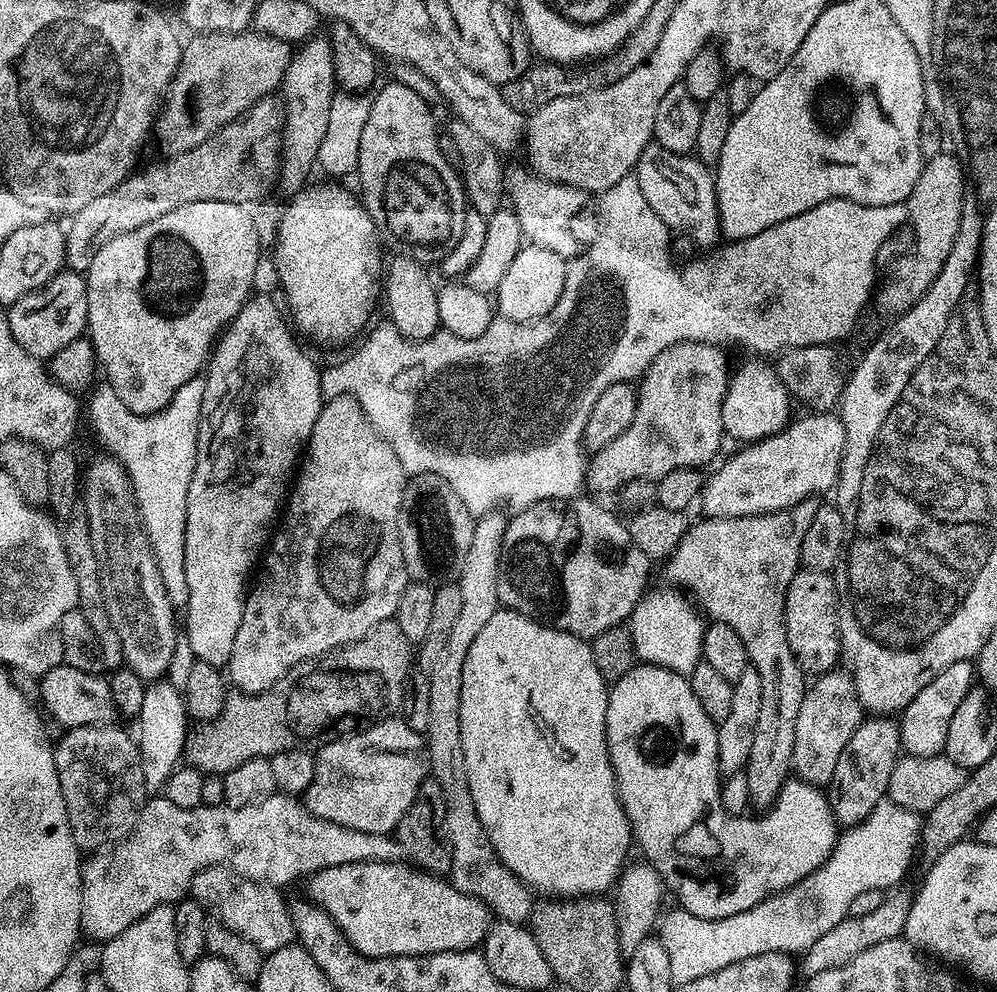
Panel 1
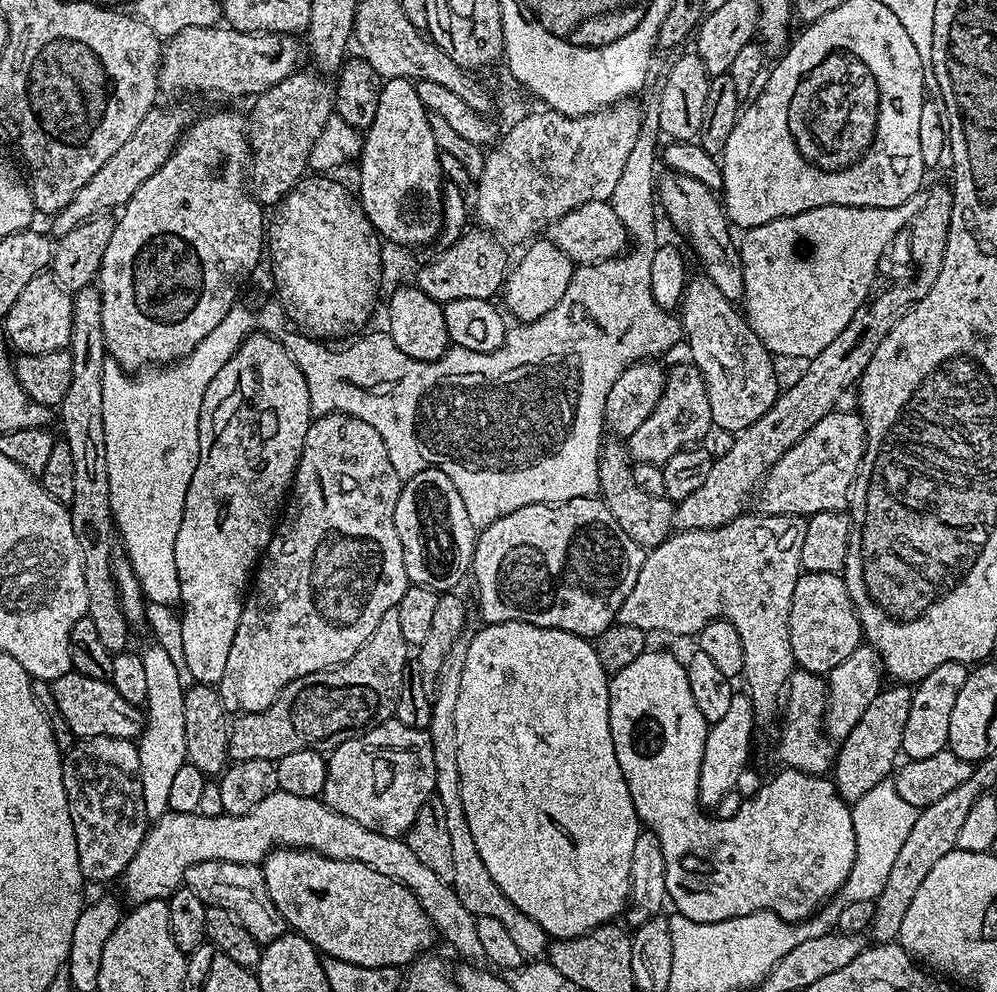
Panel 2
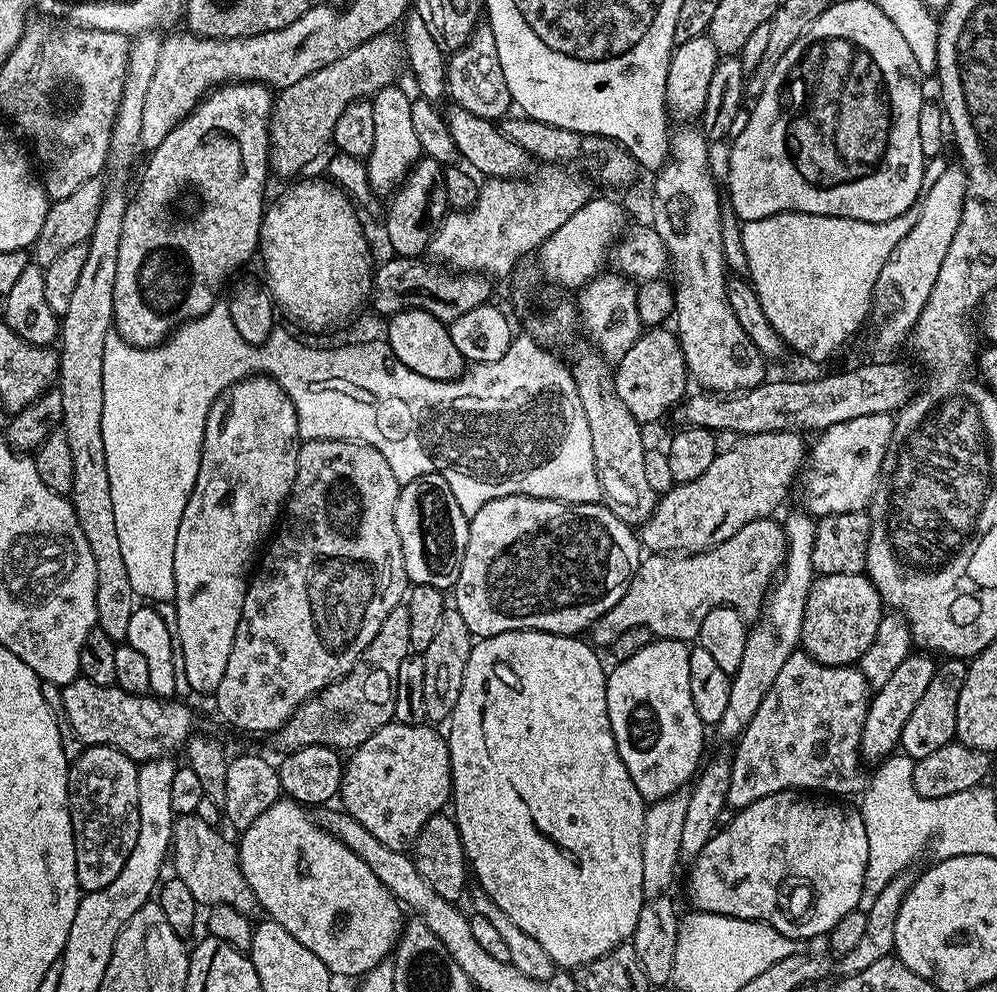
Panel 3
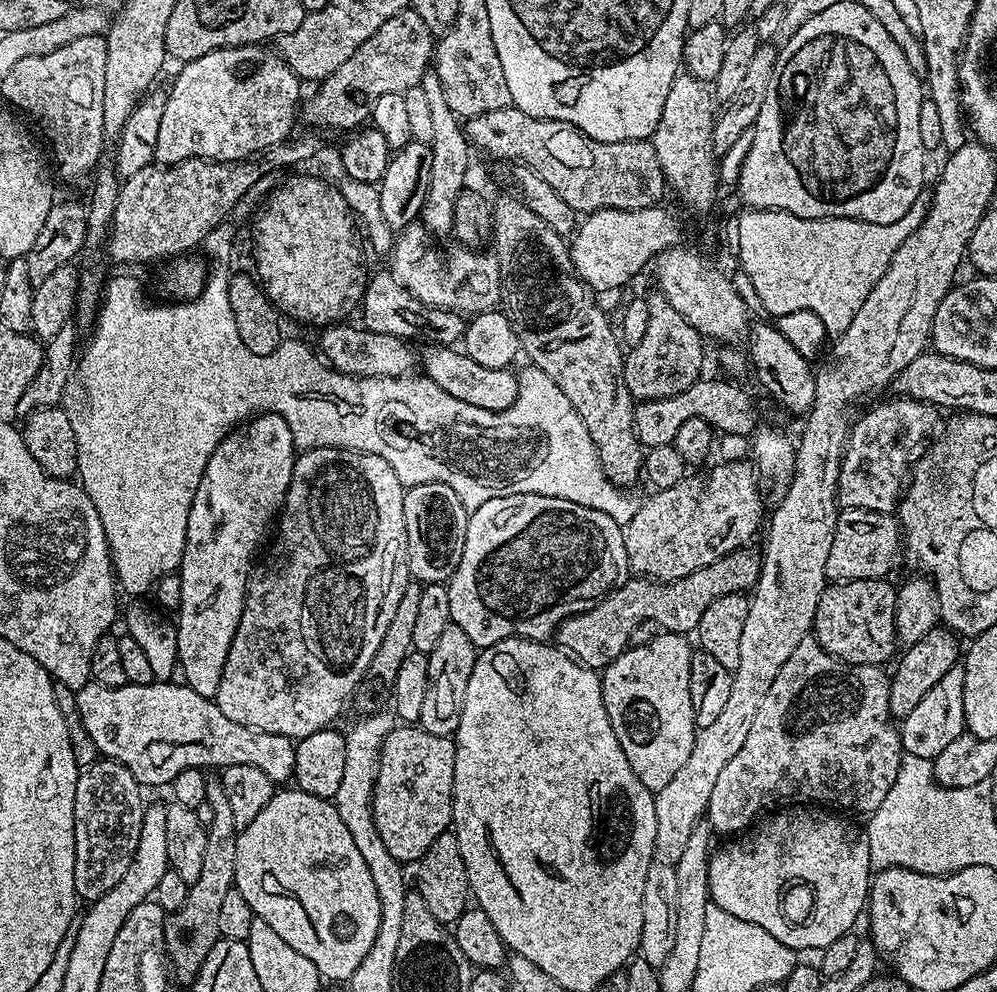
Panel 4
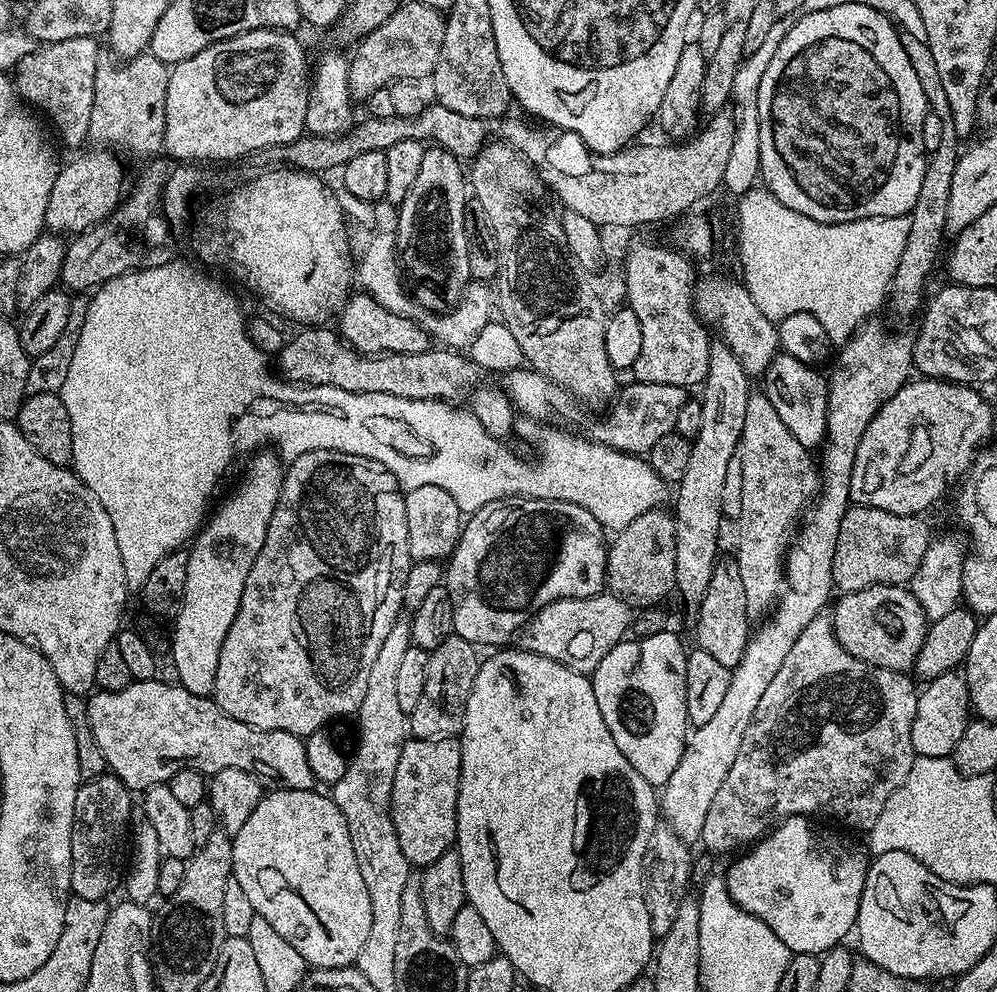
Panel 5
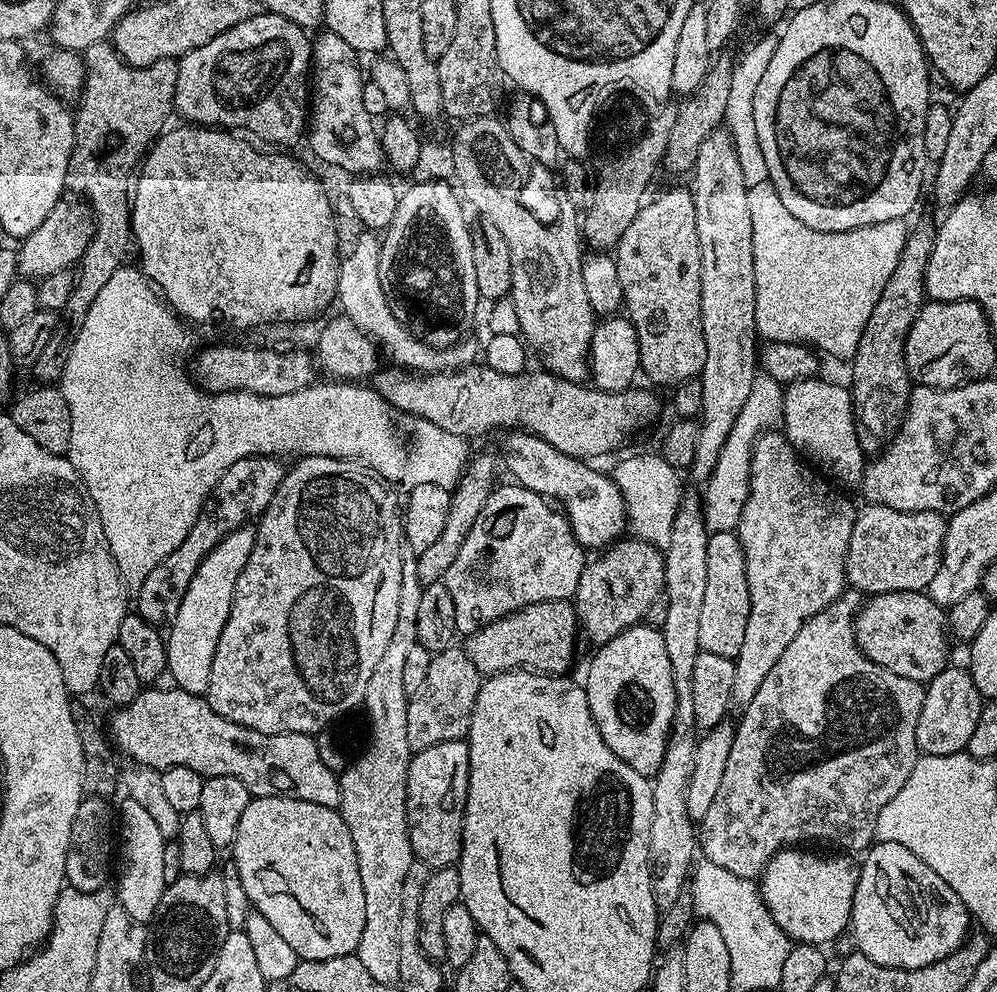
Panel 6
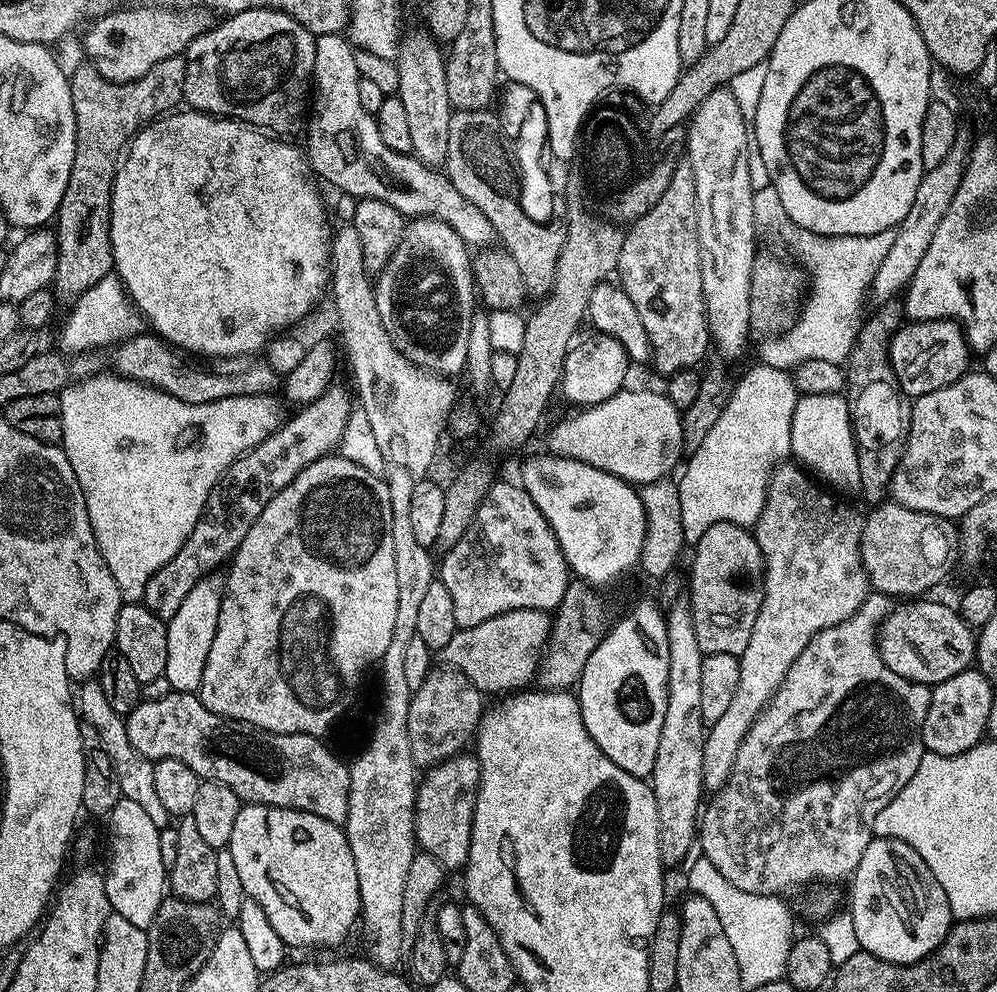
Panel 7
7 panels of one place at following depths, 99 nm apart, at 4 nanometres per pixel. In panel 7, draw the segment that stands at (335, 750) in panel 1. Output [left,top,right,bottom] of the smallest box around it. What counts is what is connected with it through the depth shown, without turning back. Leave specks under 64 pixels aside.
[414,755,480,870]

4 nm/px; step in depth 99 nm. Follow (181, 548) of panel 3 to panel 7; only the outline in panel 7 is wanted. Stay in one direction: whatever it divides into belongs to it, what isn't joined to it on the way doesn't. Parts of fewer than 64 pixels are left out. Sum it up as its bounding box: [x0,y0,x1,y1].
[164,582,222,693]

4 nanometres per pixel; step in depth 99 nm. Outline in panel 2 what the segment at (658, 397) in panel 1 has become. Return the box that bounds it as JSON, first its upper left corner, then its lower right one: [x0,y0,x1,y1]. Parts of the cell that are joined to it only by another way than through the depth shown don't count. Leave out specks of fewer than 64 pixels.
[626,362,713,466]

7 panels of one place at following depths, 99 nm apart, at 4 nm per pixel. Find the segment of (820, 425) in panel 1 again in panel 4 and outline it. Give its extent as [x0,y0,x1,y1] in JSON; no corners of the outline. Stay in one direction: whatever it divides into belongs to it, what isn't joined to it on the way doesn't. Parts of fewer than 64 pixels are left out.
[836,398,937,514]

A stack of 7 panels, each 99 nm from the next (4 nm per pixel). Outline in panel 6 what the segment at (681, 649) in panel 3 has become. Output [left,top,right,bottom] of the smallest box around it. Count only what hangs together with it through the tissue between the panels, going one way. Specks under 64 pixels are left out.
[586,623,676,778]

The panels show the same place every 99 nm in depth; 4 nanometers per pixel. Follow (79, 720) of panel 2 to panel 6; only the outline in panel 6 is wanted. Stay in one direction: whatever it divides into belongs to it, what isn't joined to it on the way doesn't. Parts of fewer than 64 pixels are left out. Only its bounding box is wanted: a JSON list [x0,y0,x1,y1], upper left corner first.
[106,686,340,809]

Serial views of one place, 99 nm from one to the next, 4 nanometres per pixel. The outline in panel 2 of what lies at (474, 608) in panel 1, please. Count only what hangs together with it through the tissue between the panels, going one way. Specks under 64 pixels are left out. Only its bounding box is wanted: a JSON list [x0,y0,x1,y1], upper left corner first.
[426,636,550,958]

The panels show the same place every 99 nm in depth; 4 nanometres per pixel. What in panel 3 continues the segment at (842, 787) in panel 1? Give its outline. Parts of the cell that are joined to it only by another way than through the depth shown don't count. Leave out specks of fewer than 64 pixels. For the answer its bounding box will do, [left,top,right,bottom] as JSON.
[860,650,937,762]

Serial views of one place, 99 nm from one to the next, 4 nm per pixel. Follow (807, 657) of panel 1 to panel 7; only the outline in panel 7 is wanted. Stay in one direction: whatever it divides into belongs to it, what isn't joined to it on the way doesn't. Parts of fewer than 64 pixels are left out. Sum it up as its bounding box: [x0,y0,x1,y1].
[878,598,978,686]

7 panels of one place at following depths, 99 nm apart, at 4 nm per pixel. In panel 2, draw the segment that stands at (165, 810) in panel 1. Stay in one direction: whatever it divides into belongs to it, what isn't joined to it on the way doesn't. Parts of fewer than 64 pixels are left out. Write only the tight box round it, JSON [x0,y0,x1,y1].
[122,791,481,962]

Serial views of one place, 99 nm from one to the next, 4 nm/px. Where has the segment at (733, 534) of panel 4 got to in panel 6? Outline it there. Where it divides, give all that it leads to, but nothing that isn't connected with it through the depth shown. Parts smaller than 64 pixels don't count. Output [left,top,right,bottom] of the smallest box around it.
[574,538,664,646]

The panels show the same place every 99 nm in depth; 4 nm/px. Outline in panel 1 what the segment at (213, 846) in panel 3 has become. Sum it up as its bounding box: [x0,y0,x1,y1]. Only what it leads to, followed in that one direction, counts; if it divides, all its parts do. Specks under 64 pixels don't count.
[190,866,296,954]

